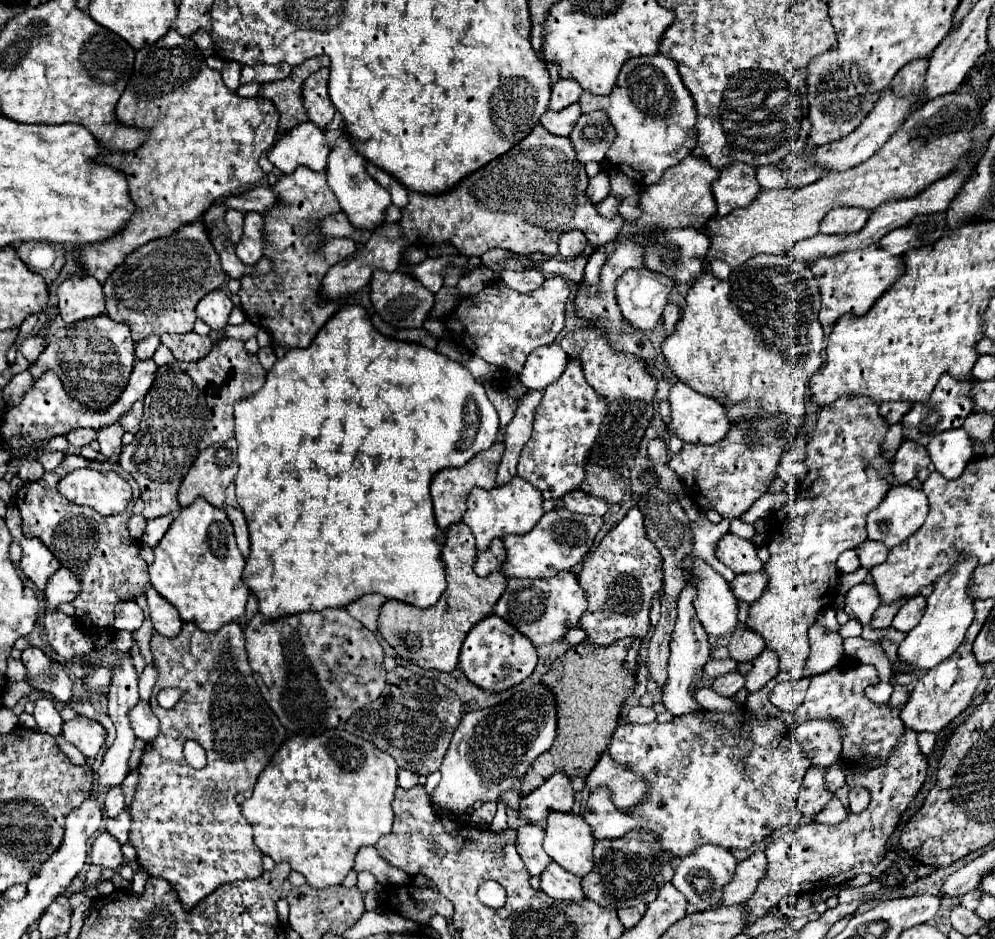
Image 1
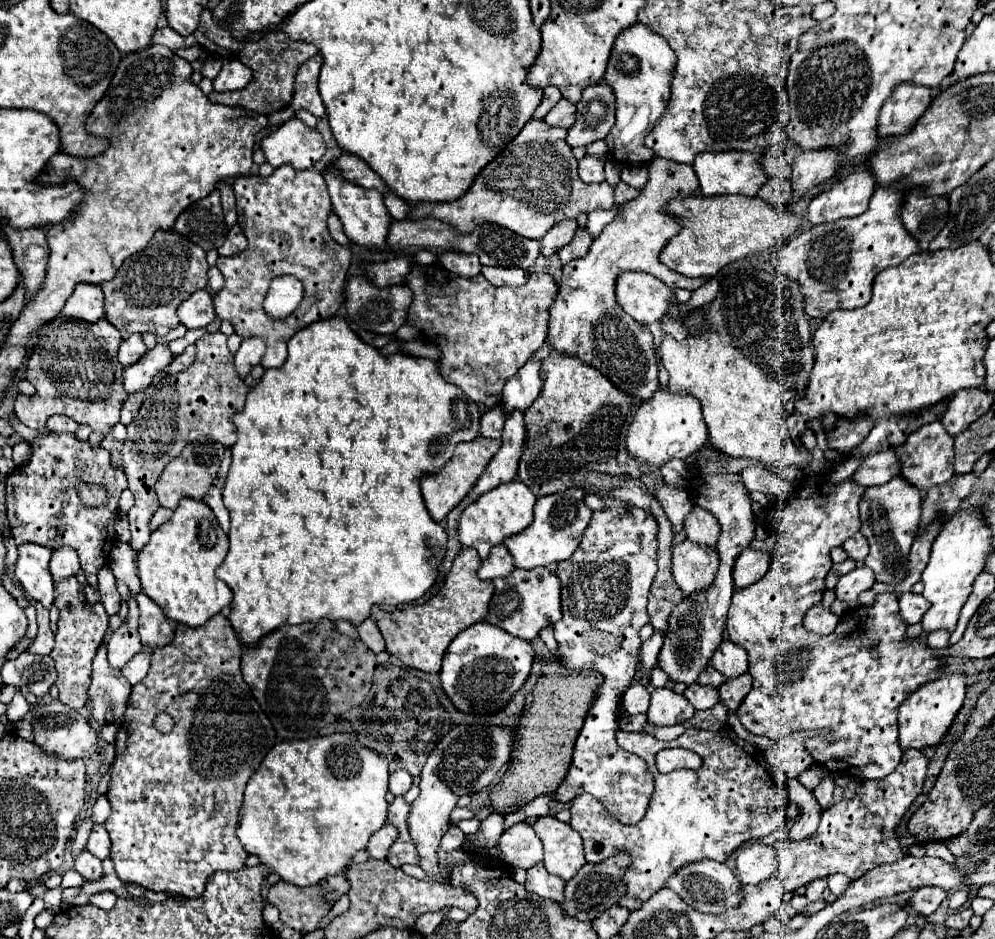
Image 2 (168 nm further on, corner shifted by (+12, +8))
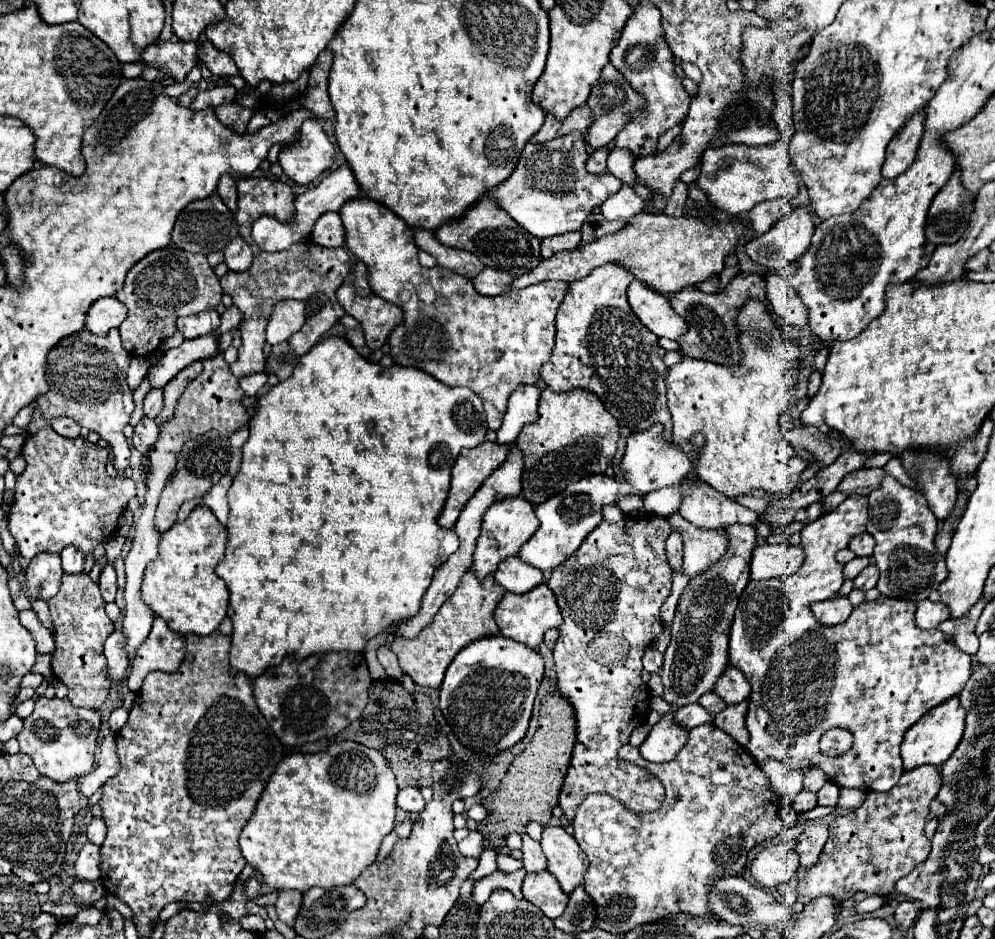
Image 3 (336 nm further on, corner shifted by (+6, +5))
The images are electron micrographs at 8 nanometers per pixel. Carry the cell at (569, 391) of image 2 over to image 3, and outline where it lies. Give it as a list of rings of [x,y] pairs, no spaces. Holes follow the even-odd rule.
[[[545,387],[539,399],[537,421],[525,425],[517,437],[517,445],[525,455],[521,495],[539,505],[557,495],[559,487],[577,483],[585,477],[599,473],[615,477],[611,461],[617,451],[617,439],[619,421],[607,411],[595,393],[579,387],[559,393],[551,387]],[[569,431],[573,431],[573,447]]]

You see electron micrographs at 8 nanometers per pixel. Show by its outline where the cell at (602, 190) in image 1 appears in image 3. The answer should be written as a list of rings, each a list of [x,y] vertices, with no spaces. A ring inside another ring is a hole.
[[[607,147],[595,149],[595,153],[589,155],[589,159],[587,159],[587,171],[593,173],[593,175],[607,173],[607,155],[609,155]]]

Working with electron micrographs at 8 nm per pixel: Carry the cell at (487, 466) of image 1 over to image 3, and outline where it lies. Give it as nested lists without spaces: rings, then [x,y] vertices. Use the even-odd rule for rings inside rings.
[[[483,441],[479,447],[473,447],[473,449],[463,449],[453,465],[453,471],[451,471],[451,489],[449,489],[449,495],[447,495],[447,501],[441,509],[441,515],[437,519],[437,523],[441,527],[447,527],[451,529],[461,513],[461,509],[465,507],[467,499],[473,497],[473,493],[481,487],[481,483],[505,461],[509,453],[509,445],[499,445],[499,443],[493,443],[493,441]]]

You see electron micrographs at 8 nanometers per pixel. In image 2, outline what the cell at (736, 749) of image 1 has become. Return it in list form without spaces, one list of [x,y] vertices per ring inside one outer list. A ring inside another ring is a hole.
[[[727,726],[719,732],[689,728],[673,742],[661,742],[647,732],[629,734],[619,730],[617,744],[623,750],[641,756],[655,778],[655,792],[647,814],[635,826],[617,826],[617,820],[607,810],[601,810],[599,800],[591,794],[581,794],[571,802],[569,826],[581,834],[585,860],[589,864],[601,864],[621,850],[631,856],[631,864],[623,874],[627,892],[617,902],[627,910],[637,910],[663,888],[669,876],[683,868],[683,864],[699,862],[703,858],[725,862],[743,842],[763,838],[785,822],[789,804],[785,784],[773,784],[769,780],[769,770],[761,768],[763,762],[759,750],[737,738]],[[665,748],[691,750],[701,756],[703,766],[697,770],[673,770],[661,774],[655,766],[655,754]]]

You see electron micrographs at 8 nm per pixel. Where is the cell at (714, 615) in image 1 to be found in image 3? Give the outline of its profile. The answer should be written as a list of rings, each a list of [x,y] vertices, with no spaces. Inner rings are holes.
[[[679,513],[667,517],[669,525],[681,531],[683,537],[683,573],[693,579],[709,571],[725,553],[725,531],[701,531],[685,521]]]

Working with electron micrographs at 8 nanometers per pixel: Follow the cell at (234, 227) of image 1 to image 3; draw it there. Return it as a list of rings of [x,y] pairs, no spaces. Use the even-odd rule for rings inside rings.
[[[223,175],[219,185],[217,185],[217,193],[221,195],[223,203],[235,213],[237,211],[237,187],[235,187],[235,179],[229,175]]]

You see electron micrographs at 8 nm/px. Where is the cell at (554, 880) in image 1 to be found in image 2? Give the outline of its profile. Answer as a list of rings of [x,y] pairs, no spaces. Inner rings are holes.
[[[541,862],[527,870],[525,888],[527,888],[527,892],[537,894],[537,896],[541,896],[541,898],[549,898],[549,900],[559,902],[559,904],[563,902],[565,882],[563,882],[559,876],[549,874]]]

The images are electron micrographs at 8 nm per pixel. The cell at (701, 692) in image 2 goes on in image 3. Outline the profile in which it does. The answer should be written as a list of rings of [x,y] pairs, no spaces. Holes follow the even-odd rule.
[[[691,703],[691,705],[685,705],[685,707],[679,707],[677,709],[677,721],[681,725],[685,725],[687,729],[691,727],[697,727],[701,723],[709,723],[711,721],[711,713],[705,711],[705,707],[699,707],[699,703]]]

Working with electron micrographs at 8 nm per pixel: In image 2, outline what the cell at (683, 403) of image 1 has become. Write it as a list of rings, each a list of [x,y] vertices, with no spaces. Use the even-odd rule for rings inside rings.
[[[657,390],[651,400],[639,406],[633,422],[629,424],[625,450],[635,458],[645,474],[653,474],[667,460],[687,460],[707,444],[707,426],[701,414],[701,404],[691,396],[677,396],[669,390]]]

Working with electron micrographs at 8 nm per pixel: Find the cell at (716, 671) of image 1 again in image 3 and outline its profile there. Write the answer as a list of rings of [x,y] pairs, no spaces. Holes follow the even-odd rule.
[[[707,691],[707,693],[703,693],[703,695],[699,697],[699,703],[701,703],[711,715],[715,715],[717,711],[723,711],[723,709],[727,707],[727,703],[725,703],[715,691]]]

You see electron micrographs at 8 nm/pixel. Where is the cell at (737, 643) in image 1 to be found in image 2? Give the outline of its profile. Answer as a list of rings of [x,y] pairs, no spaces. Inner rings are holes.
[[[723,640],[723,644],[719,646],[719,650],[715,652],[713,660],[711,660],[711,666],[715,666],[715,670],[723,672],[723,676],[729,680],[729,678],[735,678],[739,674],[745,674],[747,672],[747,652],[729,642],[729,640]]]

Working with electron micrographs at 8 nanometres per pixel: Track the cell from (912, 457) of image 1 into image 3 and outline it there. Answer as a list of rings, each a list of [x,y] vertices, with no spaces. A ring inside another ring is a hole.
[[[873,467],[873,469],[859,469],[855,473],[849,473],[841,483],[839,483],[839,491],[843,491],[845,495],[851,493],[861,493],[861,495],[869,495],[869,491],[877,489],[883,481],[883,477],[887,477],[883,467]]]

